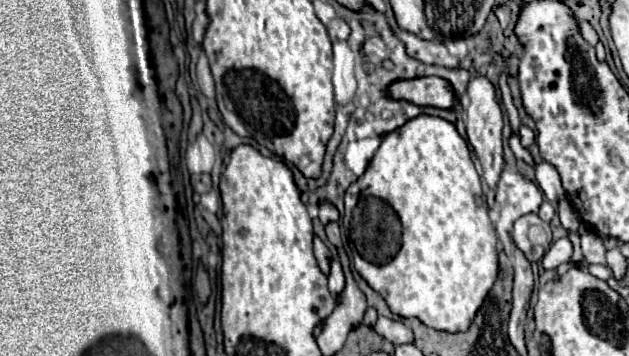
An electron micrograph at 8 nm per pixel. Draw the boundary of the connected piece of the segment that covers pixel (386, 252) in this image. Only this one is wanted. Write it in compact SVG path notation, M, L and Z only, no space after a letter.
M418 115L388 133L366 167L364 175L356 181L362 195L374 195L380 199L360 199L352 211L350 241L358 253L353 253L353 266L360 277L384 297L390 311L400 317L416 317L426 327L456 333L466 331L482 307L492 283L498 275L498 247L496 231L488 217L486 197L482 191L480 175L470 159L466 141L458 135L454 123L432 117Z

